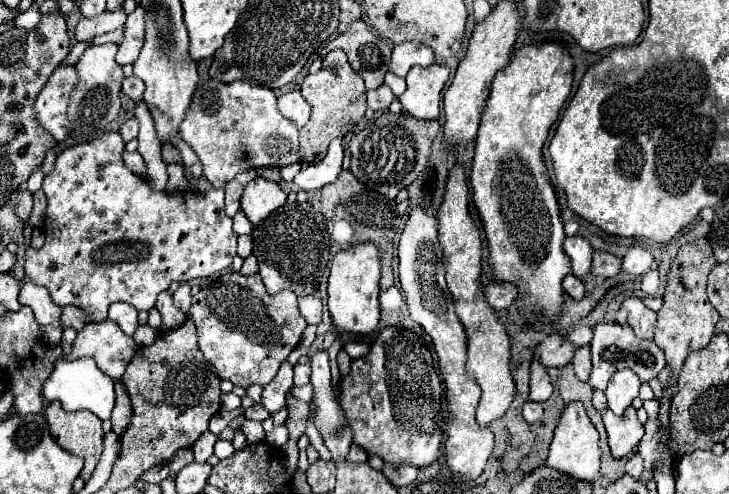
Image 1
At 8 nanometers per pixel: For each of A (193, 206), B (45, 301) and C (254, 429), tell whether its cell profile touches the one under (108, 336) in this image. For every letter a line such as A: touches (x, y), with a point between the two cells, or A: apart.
A: touches (97, 322)
B: apart
C: apart

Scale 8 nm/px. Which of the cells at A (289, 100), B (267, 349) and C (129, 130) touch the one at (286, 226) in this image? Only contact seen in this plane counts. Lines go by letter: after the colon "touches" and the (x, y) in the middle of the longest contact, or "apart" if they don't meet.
A: apart
B: touches (275, 293)
C: apart

